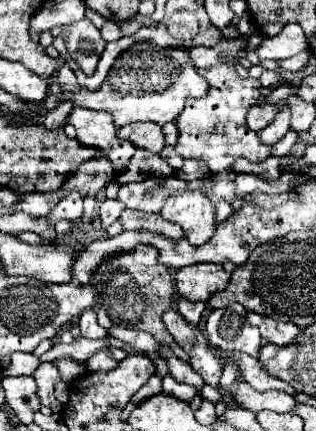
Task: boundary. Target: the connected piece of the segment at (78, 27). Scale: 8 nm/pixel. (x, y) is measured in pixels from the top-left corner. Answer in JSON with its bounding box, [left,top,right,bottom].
[51,19,105,75]

